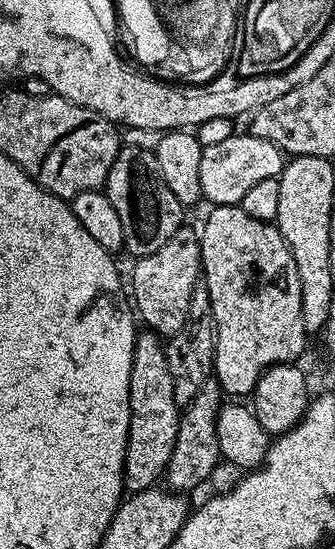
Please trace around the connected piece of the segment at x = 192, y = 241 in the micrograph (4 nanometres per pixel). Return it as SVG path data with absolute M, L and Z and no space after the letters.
M184 226L161 246L151 256L141 256L134 261L135 269L131 272L131 292L135 295L135 308L139 311L139 316L144 320L146 327L150 331L163 338L170 338L175 333L180 332L189 320L189 306L191 305L191 296L201 284L201 273L203 271L203 259L201 258L201 246L199 245L200 233L195 232L190 226Z

